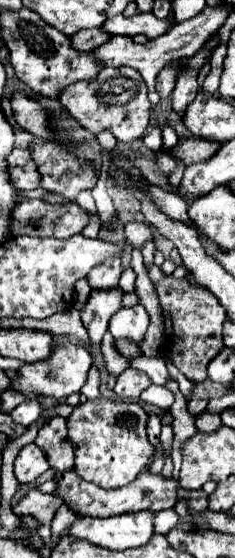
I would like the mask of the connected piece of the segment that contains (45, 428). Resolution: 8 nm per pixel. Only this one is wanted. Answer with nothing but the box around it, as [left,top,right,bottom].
[33,418,75,472]

